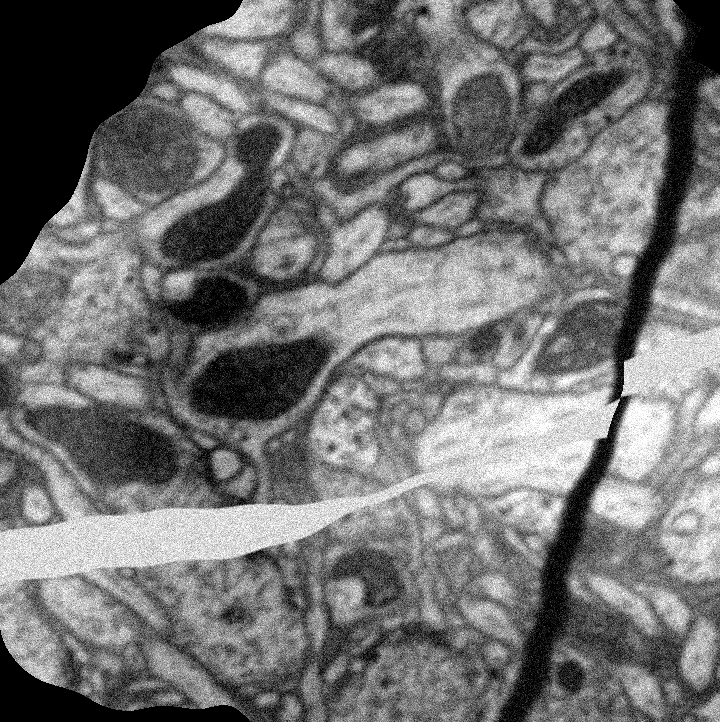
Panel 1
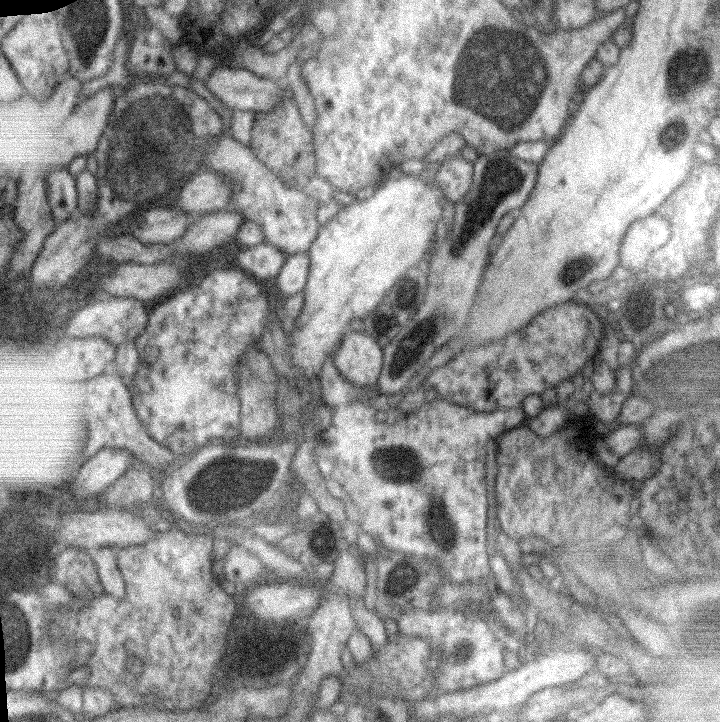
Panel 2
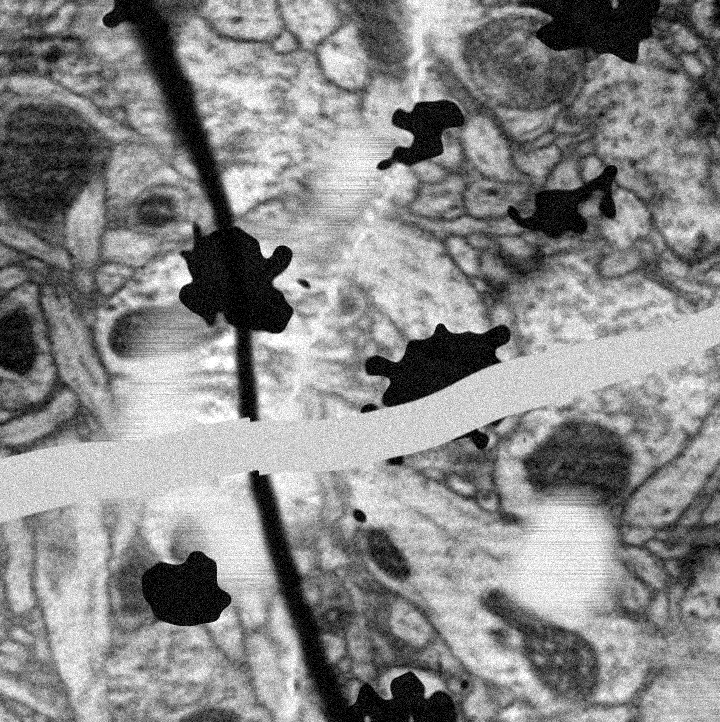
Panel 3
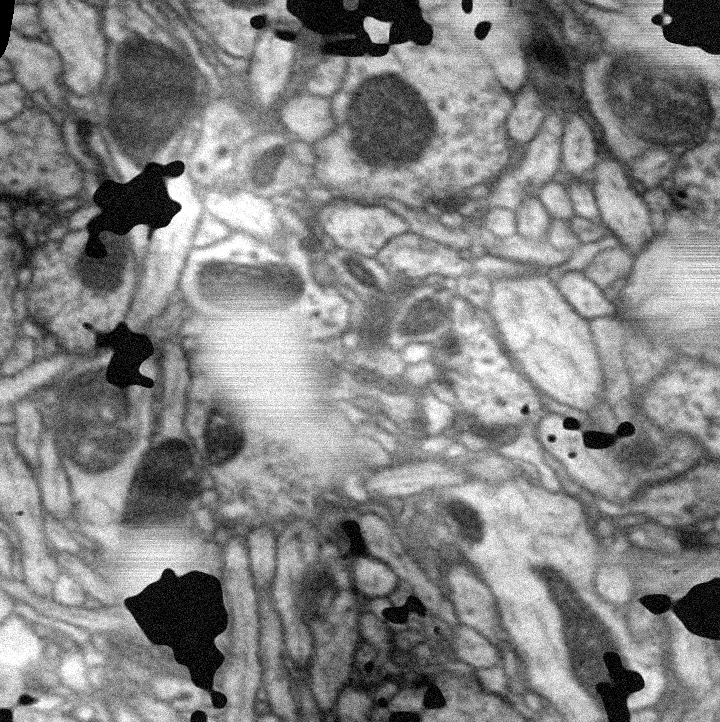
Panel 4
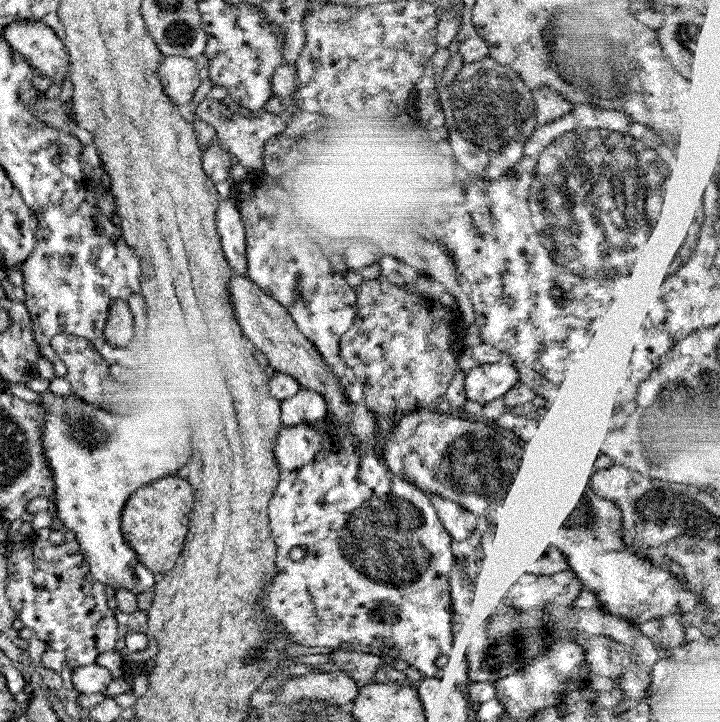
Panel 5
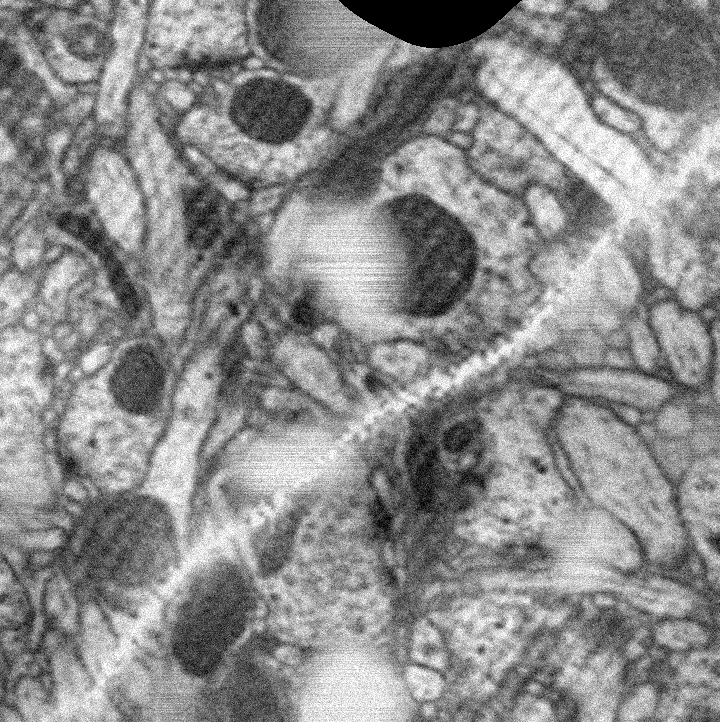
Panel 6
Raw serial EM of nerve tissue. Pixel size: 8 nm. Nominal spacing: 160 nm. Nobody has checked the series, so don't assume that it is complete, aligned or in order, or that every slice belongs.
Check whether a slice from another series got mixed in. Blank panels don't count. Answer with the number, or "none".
5

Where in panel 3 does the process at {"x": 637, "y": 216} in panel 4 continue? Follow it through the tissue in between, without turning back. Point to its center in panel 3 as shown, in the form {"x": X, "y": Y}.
{"x": 487, "y": 149}

